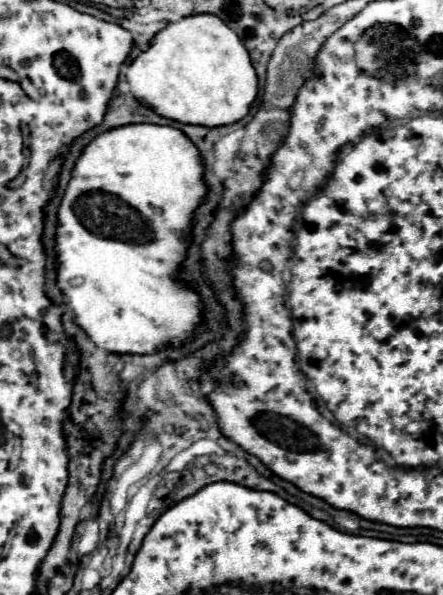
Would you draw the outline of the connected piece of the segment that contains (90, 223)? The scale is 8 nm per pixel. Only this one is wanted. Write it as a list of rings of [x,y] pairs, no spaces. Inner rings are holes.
[[[132,123],[132,125],[122,125],[108,129],[104,133],[98,133],[80,153],[72,167],[72,179],[64,191],[64,197],[58,207],[56,215],[56,263],[58,263],[58,275],[56,283],[62,295],[62,301],[68,305],[68,309],[74,315],[74,323],[84,329],[84,333],[100,347],[110,353],[132,353],[132,355],[148,355],[154,353],[156,349],[164,349],[166,343],[172,345],[182,345],[192,333],[194,327],[198,325],[198,319],[202,319],[202,303],[200,297],[186,287],[184,283],[174,281],[174,273],[178,271],[184,255],[186,255],[186,235],[192,229],[192,219],[194,219],[194,209],[202,203],[206,195],[206,183],[204,183],[204,163],[202,157],[196,149],[196,145],[178,129],[174,127],[162,127],[162,125],[144,125],[144,123]]]

